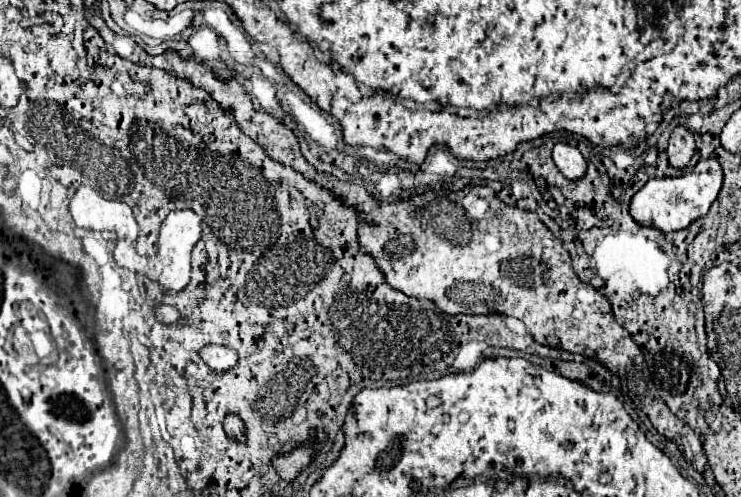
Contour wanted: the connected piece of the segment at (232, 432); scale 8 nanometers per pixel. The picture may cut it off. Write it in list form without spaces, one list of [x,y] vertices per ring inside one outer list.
[[[235,413],[225,415],[223,429],[225,429],[229,439],[235,439],[235,441],[241,441],[241,443],[245,441],[245,423],[243,423],[243,419],[239,415],[235,415]]]

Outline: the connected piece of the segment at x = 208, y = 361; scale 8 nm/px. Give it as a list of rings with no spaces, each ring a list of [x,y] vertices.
[[[205,345],[205,347],[199,349],[199,355],[201,355],[203,363],[215,373],[223,373],[223,371],[237,365],[237,353],[233,349],[229,349],[229,347]]]

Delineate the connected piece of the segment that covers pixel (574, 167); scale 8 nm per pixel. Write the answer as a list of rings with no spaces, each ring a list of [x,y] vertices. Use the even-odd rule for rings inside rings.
[[[557,143],[553,147],[553,161],[557,165],[557,169],[571,181],[581,179],[585,175],[587,169],[587,161],[583,159],[581,151],[567,145],[567,143]]]

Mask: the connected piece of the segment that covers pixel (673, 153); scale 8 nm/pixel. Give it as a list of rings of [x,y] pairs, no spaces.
[[[683,125],[675,127],[675,131],[671,133],[671,139],[669,139],[669,147],[667,147],[669,165],[675,169],[683,169],[691,161],[693,153],[695,153],[693,133]]]

